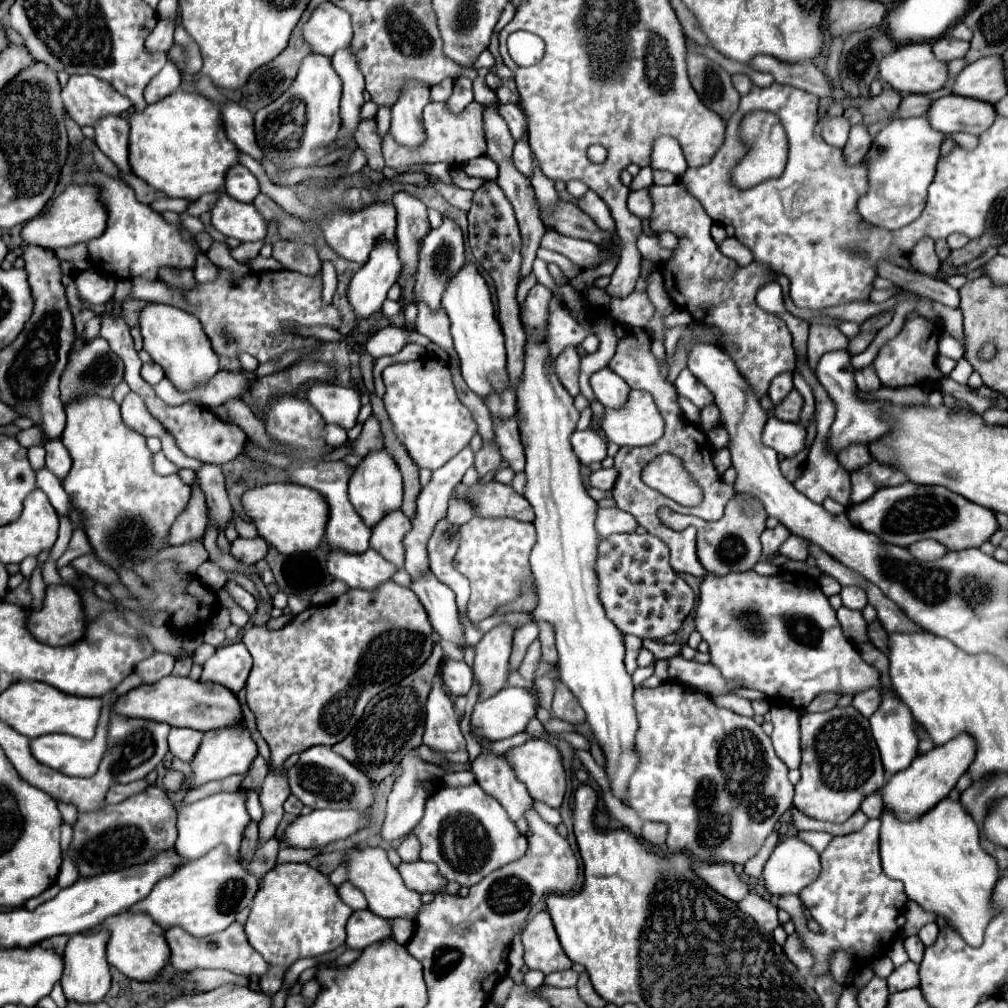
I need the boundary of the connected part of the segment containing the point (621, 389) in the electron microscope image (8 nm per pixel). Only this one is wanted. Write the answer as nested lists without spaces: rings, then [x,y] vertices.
[[[606,367],[594,373],[590,378],[590,385],[597,400],[600,400],[608,408],[618,408],[624,404],[630,392],[630,387]]]

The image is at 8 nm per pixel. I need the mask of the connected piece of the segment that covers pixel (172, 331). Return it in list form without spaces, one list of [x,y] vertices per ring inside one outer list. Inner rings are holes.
[[[150,302],[140,312],[140,332],[144,336],[144,350],[152,356],[156,364],[160,364],[166,376],[180,388],[188,390],[196,384],[206,382],[218,372],[218,356],[210,346],[208,336],[202,330],[200,320],[176,306]]]

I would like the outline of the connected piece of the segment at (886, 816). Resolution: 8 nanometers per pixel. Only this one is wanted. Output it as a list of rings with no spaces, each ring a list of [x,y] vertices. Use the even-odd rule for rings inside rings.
[[[944,798],[918,820],[902,822],[890,808],[882,812],[880,856],[884,872],[904,882],[910,900],[940,914],[960,930],[966,944],[980,946],[982,932],[992,920],[992,888],[1000,878],[998,864],[980,848],[980,830],[960,800]]]

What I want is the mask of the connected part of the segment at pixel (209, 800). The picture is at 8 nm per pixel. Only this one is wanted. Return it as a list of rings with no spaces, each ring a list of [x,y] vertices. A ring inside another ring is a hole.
[[[240,786],[236,792],[216,792],[190,806],[182,806],[178,812],[178,840],[174,846],[176,852],[184,860],[194,860],[204,856],[212,848],[226,844],[228,854],[236,856],[244,838],[244,830],[250,822],[250,816],[246,812],[246,792],[248,790]]]

